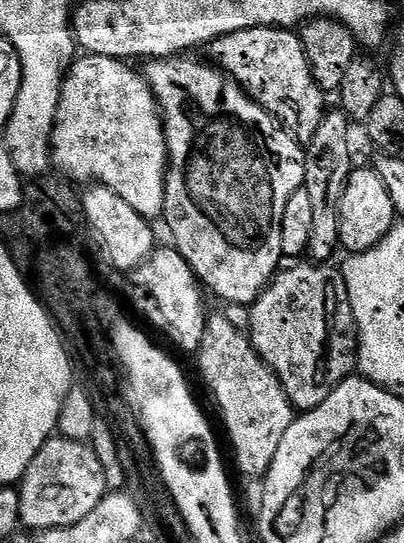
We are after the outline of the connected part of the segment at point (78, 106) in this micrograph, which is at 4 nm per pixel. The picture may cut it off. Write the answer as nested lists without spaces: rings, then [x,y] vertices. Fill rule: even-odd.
[[[83,55],[68,68],[51,132],[51,160],[75,181],[98,183],[121,195],[137,215],[148,219],[163,217],[167,191],[167,136],[163,130],[163,115],[159,100],[142,72],[134,73],[126,60],[117,57]]]

